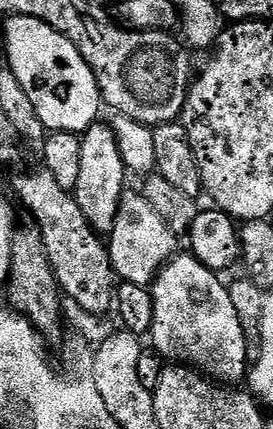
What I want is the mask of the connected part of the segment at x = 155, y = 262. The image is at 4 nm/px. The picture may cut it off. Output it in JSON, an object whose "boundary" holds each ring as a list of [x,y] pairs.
{"boundary":[[[126,189],[118,204],[118,219],[125,218],[125,235],[120,238],[117,232],[110,233],[107,238],[109,255],[113,261],[114,271],[123,276],[126,283],[149,284],[156,279],[157,275],[164,269],[166,262],[178,253],[177,238],[178,231],[172,230],[155,212],[155,208],[145,199],[144,193]]]}

